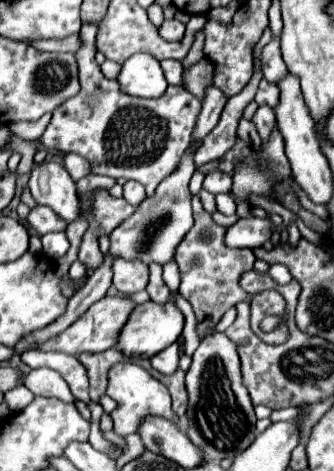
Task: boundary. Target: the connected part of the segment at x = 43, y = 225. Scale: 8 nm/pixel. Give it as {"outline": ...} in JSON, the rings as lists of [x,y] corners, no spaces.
{"outline":[[[44,206],[32,208],[26,220],[28,220],[30,228],[36,230],[40,236],[44,236],[48,232],[64,230],[64,224],[60,224],[60,220],[56,220],[56,214],[50,208],[44,208]]]}

